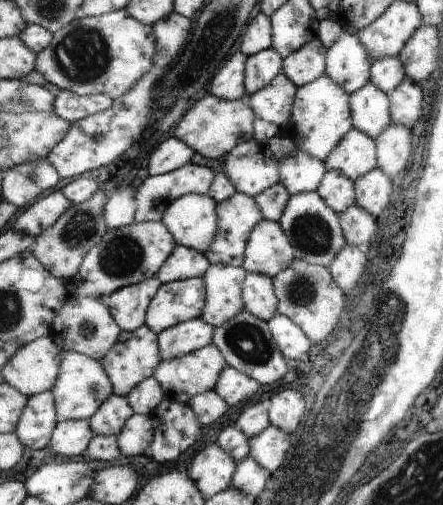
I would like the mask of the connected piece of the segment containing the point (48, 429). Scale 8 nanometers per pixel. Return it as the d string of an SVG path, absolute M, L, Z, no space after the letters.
M47 391L30 399L17 435L31 449L47 449L59 425L59 407L55 391Z

